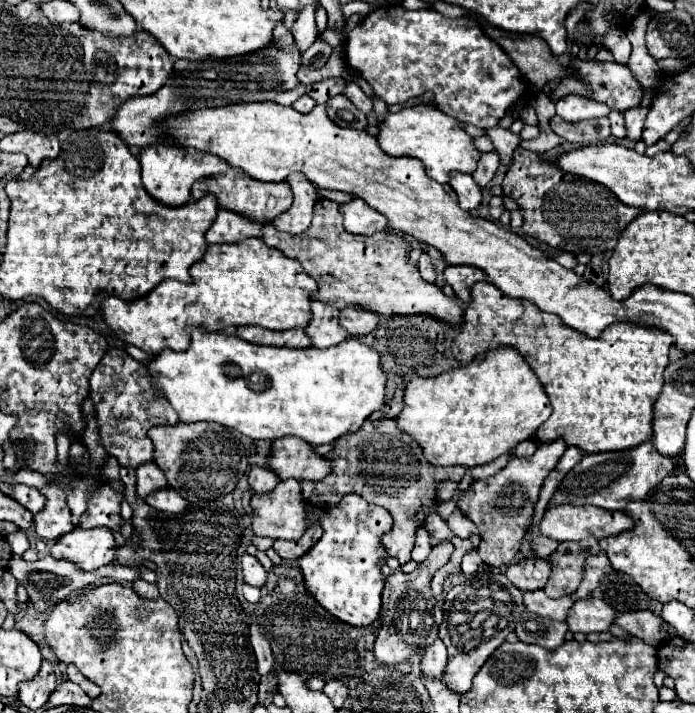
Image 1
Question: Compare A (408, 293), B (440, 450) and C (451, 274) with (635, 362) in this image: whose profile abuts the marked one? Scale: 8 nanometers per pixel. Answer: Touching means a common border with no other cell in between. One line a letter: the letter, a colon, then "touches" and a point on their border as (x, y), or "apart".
A: touches (463, 316)
B: touches (531, 370)
C: touches (472, 288)

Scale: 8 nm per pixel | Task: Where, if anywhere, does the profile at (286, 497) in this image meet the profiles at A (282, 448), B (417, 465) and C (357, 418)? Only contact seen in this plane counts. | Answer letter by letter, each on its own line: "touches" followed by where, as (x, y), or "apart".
A: touches (290, 478)
B: touches (302, 494)
C: apart

